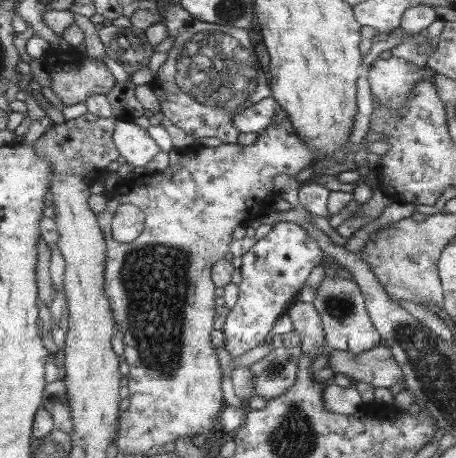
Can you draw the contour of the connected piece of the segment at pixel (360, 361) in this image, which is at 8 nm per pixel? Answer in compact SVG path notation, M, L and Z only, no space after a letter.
M376 347L360 354L331 349L329 366L336 377L349 377L355 382L365 382L375 388L388 388L403 381L399 365L389 350Z

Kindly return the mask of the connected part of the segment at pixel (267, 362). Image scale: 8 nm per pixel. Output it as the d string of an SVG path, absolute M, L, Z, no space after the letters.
M299 346L272 348L265 357L250 364L247 369L253 381L253 395L262 396L265 400L283 394L293 382L297 373L297 360L302 356Z

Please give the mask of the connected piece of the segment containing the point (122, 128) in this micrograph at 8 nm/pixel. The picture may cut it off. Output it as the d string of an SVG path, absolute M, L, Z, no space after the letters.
M117 121L113 140L123 160L134 166L136 171L143 171L161 150L146 129L133 121Z

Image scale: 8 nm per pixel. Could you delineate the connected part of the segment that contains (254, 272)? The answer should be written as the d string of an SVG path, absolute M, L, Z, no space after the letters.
M278 222L241 256L241 282L237 286L236 303L229 309L222 327L224 349L231 359L264 343L275 320L286 313L289 302L297 300L299 290L323 255L319 244L305 229L295 223Z

